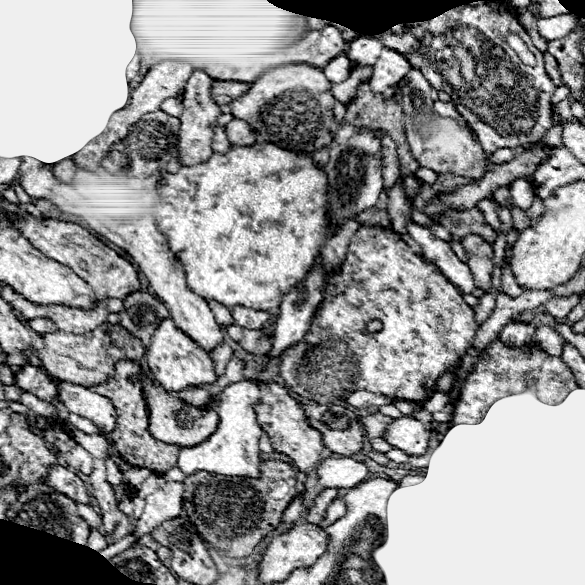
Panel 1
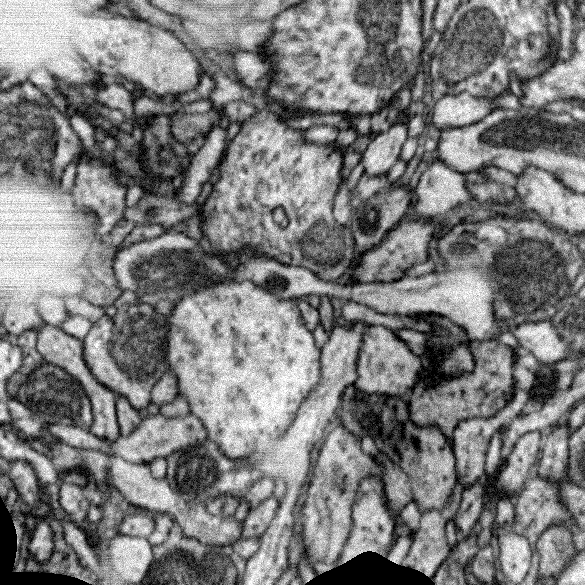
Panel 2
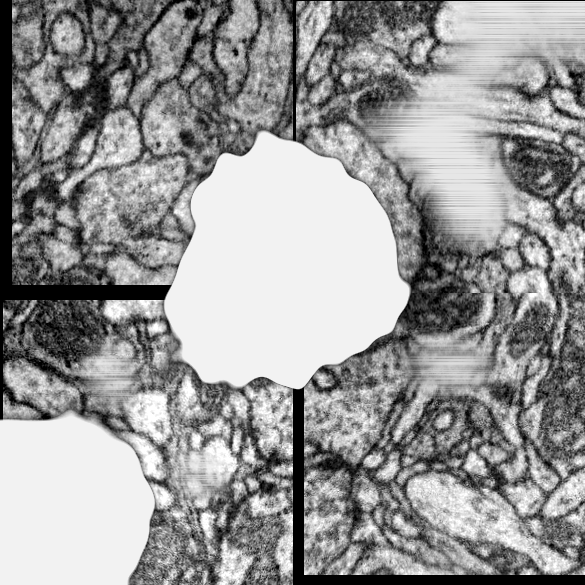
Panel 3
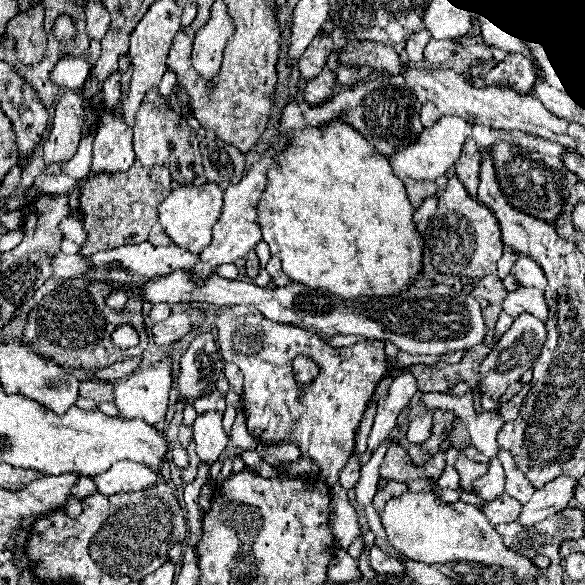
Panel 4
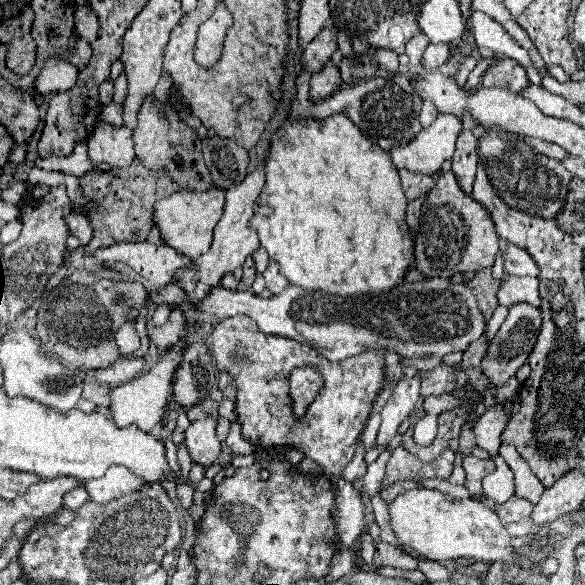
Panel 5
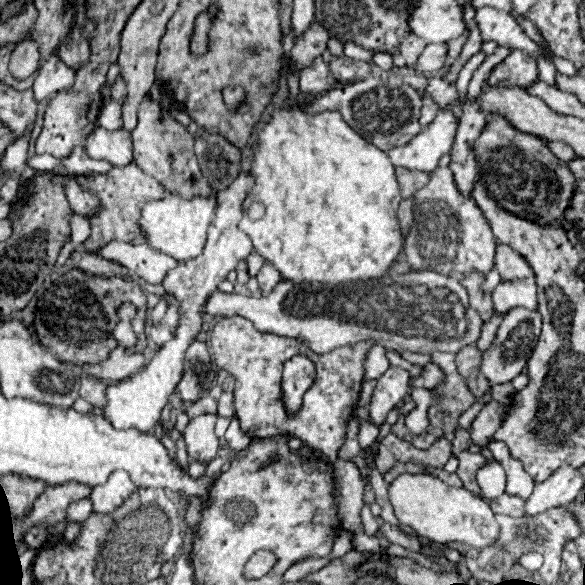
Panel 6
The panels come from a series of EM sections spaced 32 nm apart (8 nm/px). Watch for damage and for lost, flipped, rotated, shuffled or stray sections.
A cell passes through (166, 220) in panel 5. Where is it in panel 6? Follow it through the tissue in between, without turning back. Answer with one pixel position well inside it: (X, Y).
(177, 227)

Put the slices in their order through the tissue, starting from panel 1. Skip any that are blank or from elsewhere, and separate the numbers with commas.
1, 2, 3, 4, 5, 6

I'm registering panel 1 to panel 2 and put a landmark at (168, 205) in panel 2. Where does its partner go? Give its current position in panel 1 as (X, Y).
(408, 203)

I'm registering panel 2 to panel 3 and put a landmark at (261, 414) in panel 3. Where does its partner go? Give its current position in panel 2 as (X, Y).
(326, 198)

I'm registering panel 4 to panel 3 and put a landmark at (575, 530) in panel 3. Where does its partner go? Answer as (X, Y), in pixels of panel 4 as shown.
(548, 538)

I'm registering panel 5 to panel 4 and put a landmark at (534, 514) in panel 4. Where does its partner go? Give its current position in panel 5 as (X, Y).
(545, 515)

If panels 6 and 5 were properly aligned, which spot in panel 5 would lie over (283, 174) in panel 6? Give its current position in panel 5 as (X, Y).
(292, 176)

